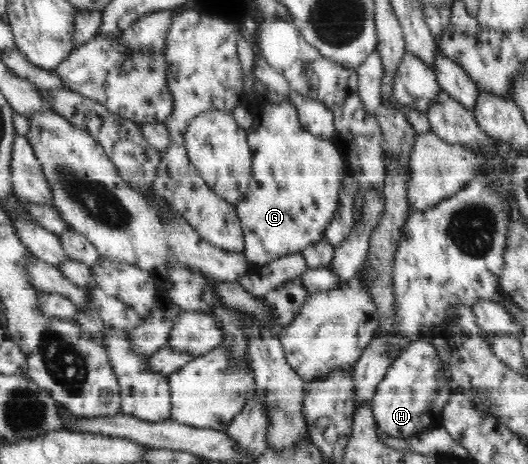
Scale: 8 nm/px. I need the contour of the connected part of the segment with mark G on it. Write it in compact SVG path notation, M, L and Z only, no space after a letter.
M287 103L283 106L265 107L260 118L261 123L259 123L257 129L252 129L252 127L247 128L247 140L251 151L252 184L249 189L247 189L244 201L235 206L244 233L243 252L248 261L253 265L263 265L269 262L275 262L275 259L283 258L285 255L302 253L303 250L307 250L307 247L315 246L315 243L319 243L324 239L324 232L327 230L327 227L330 226L333 219L335 219L335 213L341 207L339 204L339 189L342 187L343 175L346 170L344 159L339 154L334 141L317 138L315 135L304 130L299 122L296 108L291 103Z

